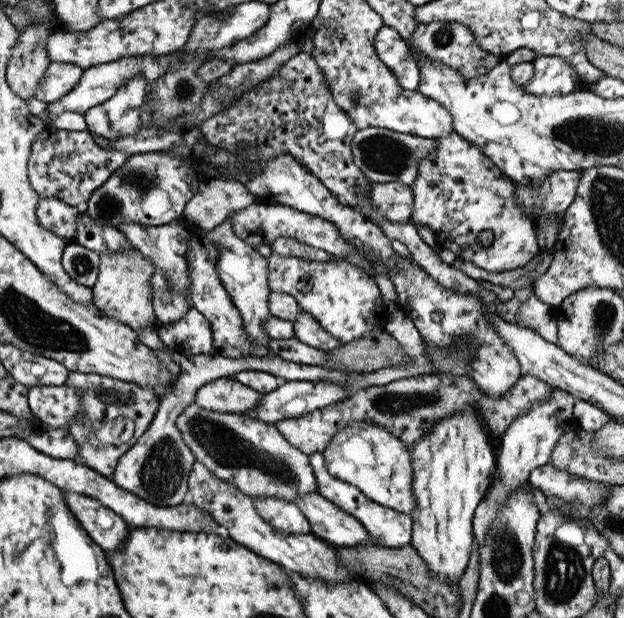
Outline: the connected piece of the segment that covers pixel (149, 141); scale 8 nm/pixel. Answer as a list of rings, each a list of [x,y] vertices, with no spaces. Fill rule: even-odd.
[[[46,124],[42,132],[33,140],[31,153],[28,161],[28,177],[32,188],[40,195],[41,198],[55,197],[69,205],[81,208],[88,200],[88,197],[100,186],[105,183],[115,171],[119,170],[133,154],[141,154],[147,152],[159,152],[163,149],[174,148],[175,145],[183,143],[185,133],[171,133],[164,131],[163,128],[157,127],[141,127],[135,135],[120,137],[110,142],[109,148],[101,148],[93,136],[87,130],[68,131],[57,129],[53,124]]]

